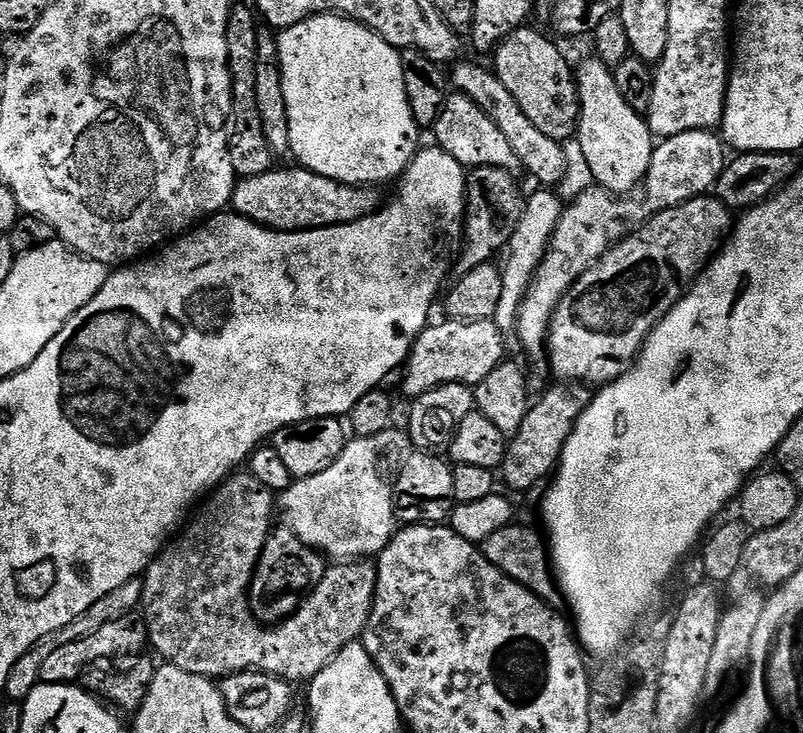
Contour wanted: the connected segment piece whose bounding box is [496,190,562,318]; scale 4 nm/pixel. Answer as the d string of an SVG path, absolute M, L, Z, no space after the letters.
M536 191L540 192L534 193L532 197L529 195L525 199L522 218L518 222L510 242L506 245L508 261L502 264L502 302L498 302L498 310L496 311L496 316L500 318L503 316L515 317L516 313L520 311L522 302L526 298L526 290L534 278L536 268L544 256L544 251L548 248L548 239L554 234L562 211L562 200L555 191Z

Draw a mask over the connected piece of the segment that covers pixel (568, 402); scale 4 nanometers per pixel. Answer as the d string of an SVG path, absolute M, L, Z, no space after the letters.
M556 382L539 393L531 403L518 434L508 440L506 458L498 469L503 487L505 484L516 492L528 492L535 484L543 485L555 473L566 442L593 395L593 389L583 382Z

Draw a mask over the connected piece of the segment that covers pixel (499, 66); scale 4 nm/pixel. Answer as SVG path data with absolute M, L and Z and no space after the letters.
M532 26L517 28L501 42L494 53L494 71L502 86L514 94L514 102L522 106L522 114L530 118L531 124L546 134L546 138L558 141L571 140L577 135L580 127L580 95L576 89L576 77L573 65L568 65L566 57L560 53L560 48L555 44L555 39L547 40L540 32L535 32Z

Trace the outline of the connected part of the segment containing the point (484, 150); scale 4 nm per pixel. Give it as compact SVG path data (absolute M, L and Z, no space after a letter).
M449 95L448 101L442 106L440 117L435 122L435 132L435 143L442 150L446 150L446 154L450 154L450 158L463 164L465 169L494 166L515 173L520 168L518 154L514 154L514 146L510 146L510 142L506 142L506 134L502 134L502 130L498 130L496 123L469 96Z

